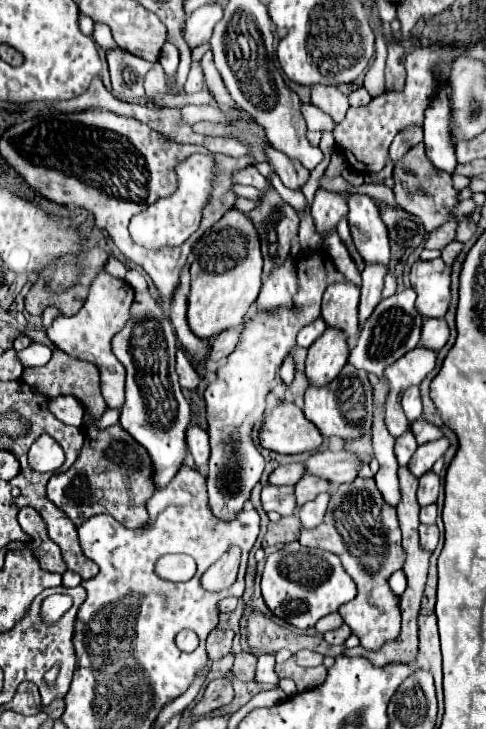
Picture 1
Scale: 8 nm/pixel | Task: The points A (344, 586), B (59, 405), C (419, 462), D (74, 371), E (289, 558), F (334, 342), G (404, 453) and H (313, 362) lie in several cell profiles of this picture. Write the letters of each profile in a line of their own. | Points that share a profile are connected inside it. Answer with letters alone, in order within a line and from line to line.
A E
B
C
D
F H
G

